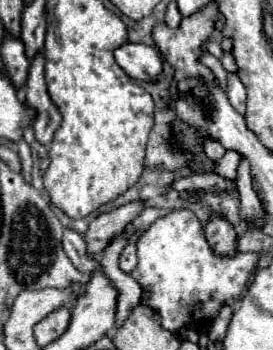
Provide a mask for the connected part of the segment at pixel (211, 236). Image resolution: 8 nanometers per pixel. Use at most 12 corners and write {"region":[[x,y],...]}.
{"region":[[224,215],[204,225],[206,239],[220,255],[236,251],[236,231]]}

